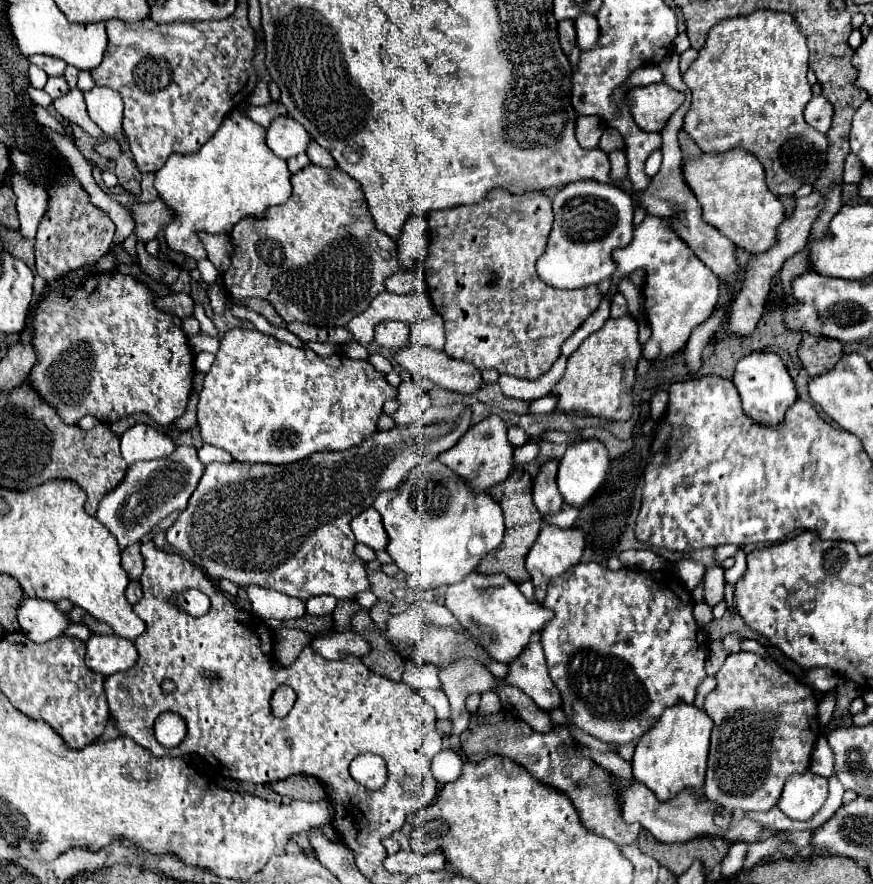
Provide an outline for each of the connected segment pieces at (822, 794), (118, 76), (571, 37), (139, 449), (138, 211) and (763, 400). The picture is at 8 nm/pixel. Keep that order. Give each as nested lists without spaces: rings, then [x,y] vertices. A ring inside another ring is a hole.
[[[814,772],[792,774],[786,780],[778,808],[792,820],[810,820],[828,796],[828,780]]]
[[[240,2],[238,6],[236,6],[236,10],[234,10],[234,14],[230,14],[228,18],[224,18],[224,20],[218,20],[218,22],[184,22],[191,23],[193,26],[202,32],[206,37],[206,46],[204,51],[198,52],[196,50],[196,46],[194,46],[194,42],[174,42],[172,38],[168,38],[168,24],[158,24],[158,22],[154,22],[150,16],[148,18],[144,18],[144,20],[140,20],[140,22],[120,22],[118,18],[114,18],[114,20],[108,20],[106,22],[106,32],[108,32],[108,48],[106,48],[106,54],[104,54],[104,60],[102,60],[102,64],[96,68],[96,70],[92,70],[92,78],[94,78],[94,82],[98,84],[98,86],[108,86],[108,88],[112,88],[112,90],[116,90],[118,94],[122,94],[122,100],[124,100],[124,118],[122,118],[122,130],[124,130],[124,134],[126,134],[126,138],[128,138],[128,142],[130,142],[130,148],[132,148],[132,154],[134,154],[134,158],[136,158],[136,164],[138,164],[138,168],[140,168],[140,172],[158,172],[162,166],[164,166],[164,162],[168,160],[168,156],[170,154],[174,154],[174,152],[180,152],[180,154],[192,154],[192,152],[198,152],[200,150],[200,146],[202,144],[206,144],[212,136],[214,136],[214,132],[220,128],[220,124],[222,124],[222,120],[234,110],[234,108],[238,108],[244,100],[248,100],[250,98],[250,94],[252,94],[252,90],[254,90],[254,86],[256,86],[256,82],[258,82],[258,78],[256,78],[256,72],[254,72],[254,66],[252,66],[252,54],[254,54],[254,40],[256,40],[256,36],[254,36],[254,30],[250,28],[250,24],[248,24],[248,4],[244,4],[244,2]]]
[[[564,20],[558,24],[558,36],[560,36],[560,44],[564,54],[570,54],[572,48],[576,46],[576,26],[572,20]]]
[[[136,424],[122,434],[120,448],[122,448],[122,458],[128,464],[134,464],[140,460],[168,458],[174,452],[176,444],[156,428],[146,424]]]
[[[160,198],[148,204],[140,204],[140,206],[130,206],[136,218],[136,232],[140,240],[154,240],[158,234],[162,234],[168,224],[174,218],[174,210],[166,206],[166,202],[162,202]]]
[[[756,350],[748,356],[744,356],[738,364],[736,364],[736,372],[732,382],[736,384],[740,396],[742,396],[742,408],[744,412],[766,426],[778,426],[784,418],[786,408],[798,398],[794,382],[782,362],[782,358],[770,350]]]

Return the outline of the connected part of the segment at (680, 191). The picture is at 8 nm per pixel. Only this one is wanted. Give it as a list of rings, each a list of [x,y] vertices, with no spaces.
[[[680,106],[672,114],[672,118],[664,130],[664,162],[662,162],[662,168],[652,178],[652,184],[648,186],[648,190],[644,194],[640,194],[640,202],[644,202],[644,208],[648,214],[670,218],[674,230],[680,234],[680,238],[698,254],[698,258],[708,268],[712,268],[712,272],[728,286],[728,292],[734,294],[736,292],[736,274],[738,274],[736,246],[732,242],[728,242],[728,238],[724,238],[714,226],[704,222],[702,208],[700,208],[694,192],[690,190],[690,186],[686,184],[686,180],[682,176],[682,150],[678,144],[678,130],[682,126],[684,114],[686,114],[684,106]]]

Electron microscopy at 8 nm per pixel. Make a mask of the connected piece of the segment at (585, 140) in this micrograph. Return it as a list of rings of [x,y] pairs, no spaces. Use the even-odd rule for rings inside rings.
[[[578,116],[576,118],[576,140],[582,148],[586,148],[586,150],[598,148],[602,132],[604,132],[604,126],[602,126],[600,118],[596,118],[596,116]]]

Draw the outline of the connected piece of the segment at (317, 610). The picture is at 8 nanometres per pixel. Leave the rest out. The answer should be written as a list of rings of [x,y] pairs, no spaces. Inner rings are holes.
[[[316,596],[306,602],[306,612],[310,616],[328,616],[334,612],[338,600],[332,596]]]

